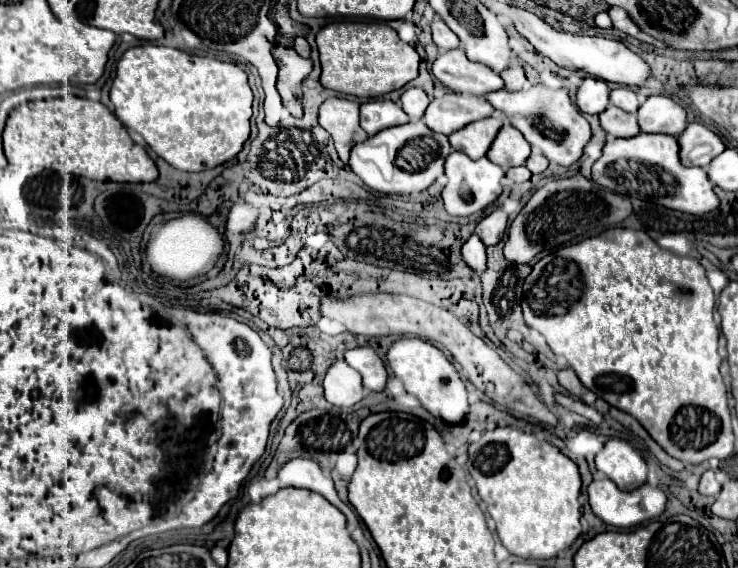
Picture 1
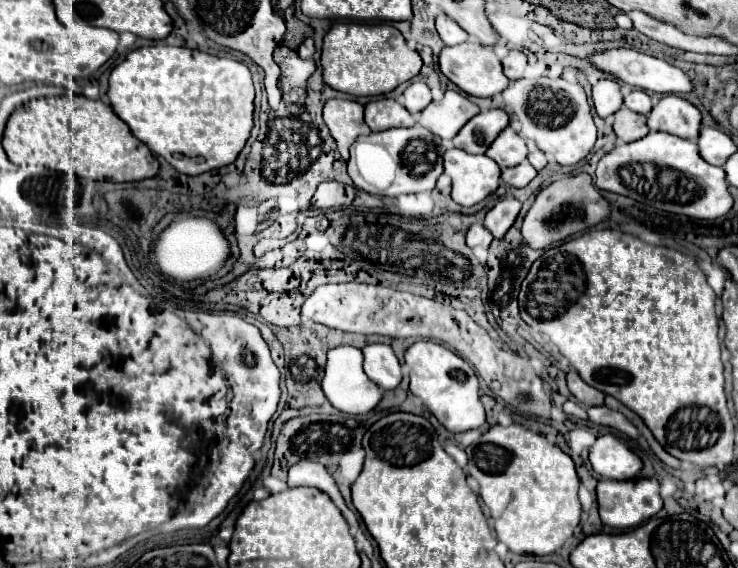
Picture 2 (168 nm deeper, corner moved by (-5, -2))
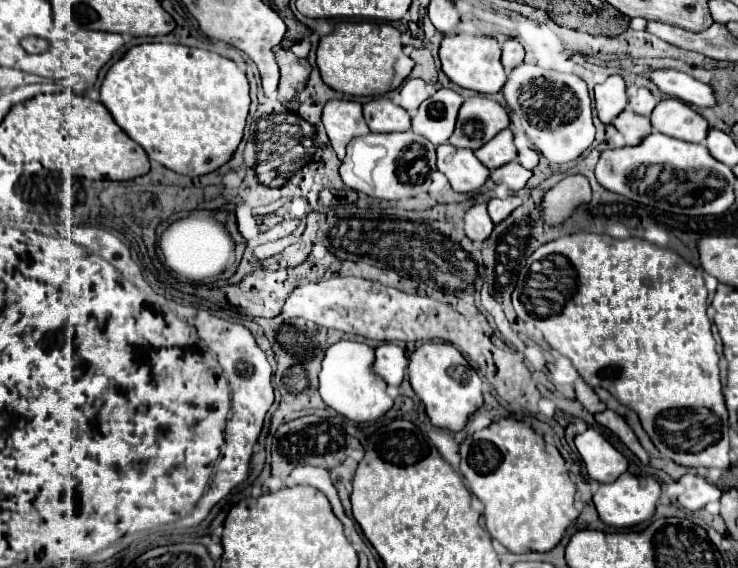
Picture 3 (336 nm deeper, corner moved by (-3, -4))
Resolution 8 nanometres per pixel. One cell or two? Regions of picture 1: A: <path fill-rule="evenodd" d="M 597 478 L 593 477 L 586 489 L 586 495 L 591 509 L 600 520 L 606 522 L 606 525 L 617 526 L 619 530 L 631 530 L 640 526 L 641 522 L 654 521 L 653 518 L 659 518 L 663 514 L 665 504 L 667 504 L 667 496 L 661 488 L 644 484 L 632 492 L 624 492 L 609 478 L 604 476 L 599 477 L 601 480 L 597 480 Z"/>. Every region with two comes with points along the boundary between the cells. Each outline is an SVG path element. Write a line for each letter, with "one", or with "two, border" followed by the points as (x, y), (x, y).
A: one

